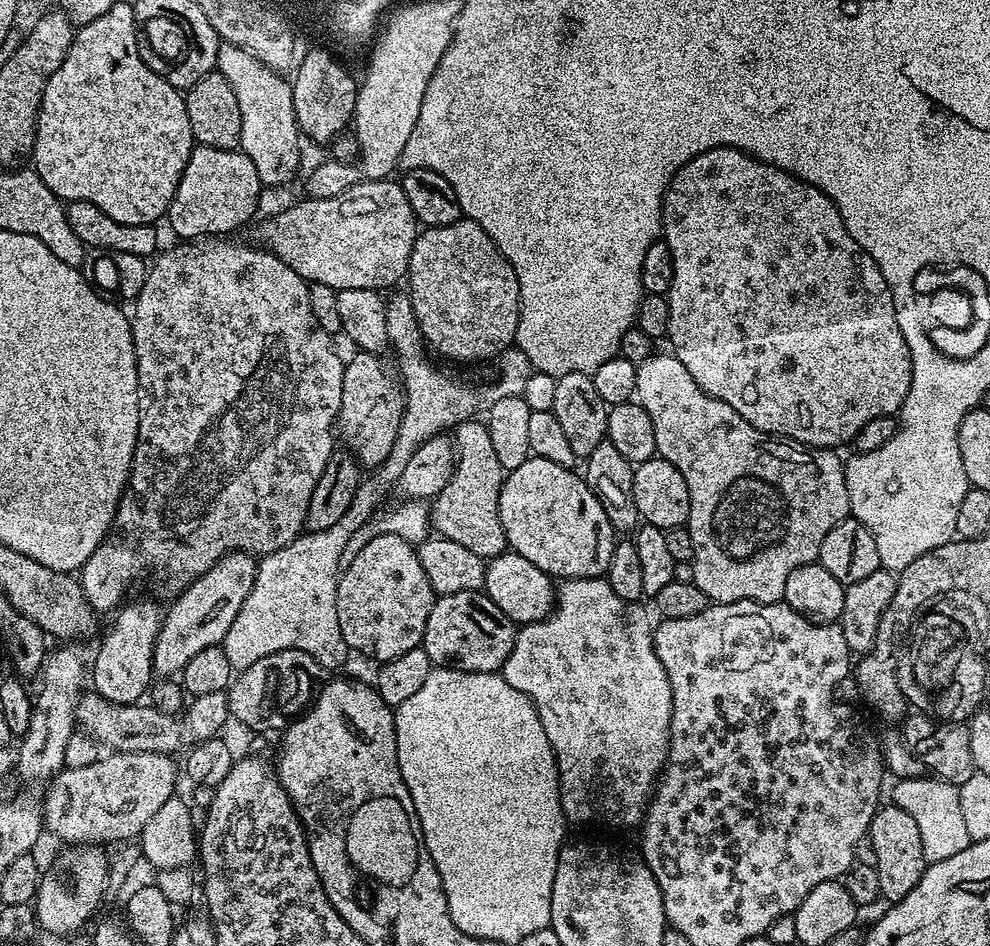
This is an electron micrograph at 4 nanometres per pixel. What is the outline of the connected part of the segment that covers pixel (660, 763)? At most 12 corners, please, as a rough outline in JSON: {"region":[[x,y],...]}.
{"region":[[556,588],[502,674],[550,738],[565,821],[643,825],[668,763],[654,620]]}

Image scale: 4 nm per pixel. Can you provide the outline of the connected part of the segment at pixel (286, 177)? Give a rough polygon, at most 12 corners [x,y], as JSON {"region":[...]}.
{"region":[[236,44],[217,71],[263,187],[288,183],[301,140],[291,83]]}

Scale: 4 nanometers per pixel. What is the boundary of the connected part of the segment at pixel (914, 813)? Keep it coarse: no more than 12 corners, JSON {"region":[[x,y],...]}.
{"region":[[897,779],[890,800],[922,834],[933,864],[966,850],[959,787]]}

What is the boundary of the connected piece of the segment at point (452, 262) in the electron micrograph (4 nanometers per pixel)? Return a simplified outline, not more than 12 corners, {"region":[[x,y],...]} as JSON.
{"region":[[473,220],[424,228],[406,288],[433,353],[513,347],[518,278]]}

